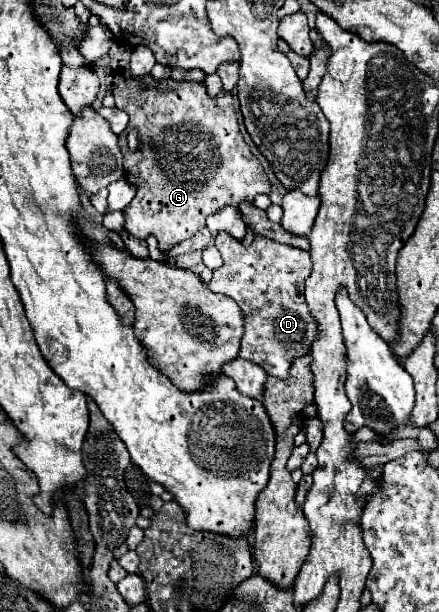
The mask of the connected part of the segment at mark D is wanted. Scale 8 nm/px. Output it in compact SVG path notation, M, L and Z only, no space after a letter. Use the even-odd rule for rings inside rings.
M223 231L215 237L215 247L223 257L223 265L213 271L207 287L231 297L245 317L239 357L267 369L267 375L285 379L291 363L299 355L305 355L317 337L315 319L303 297L305 279L311 275L309 251L275 243L263 235L255 235L253 243L243 247L241 241Z

